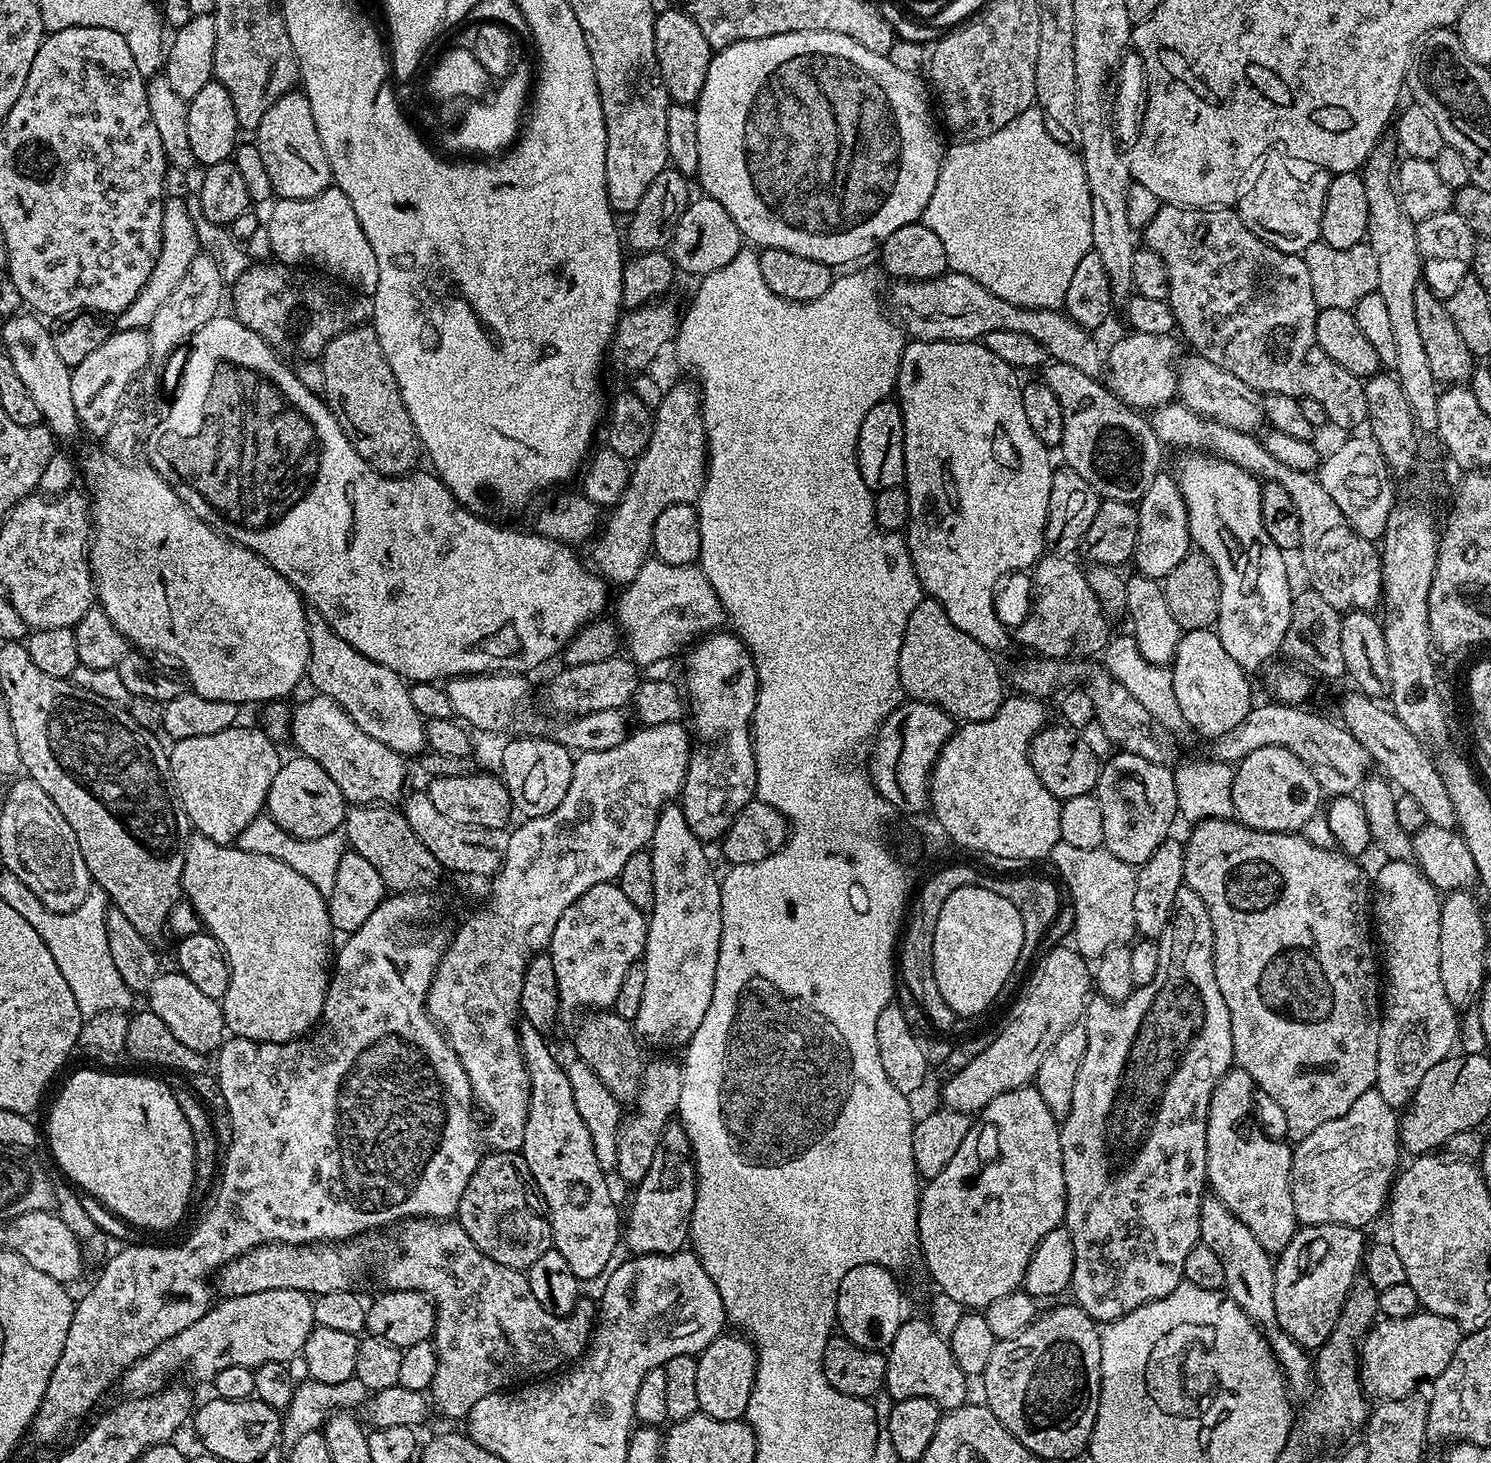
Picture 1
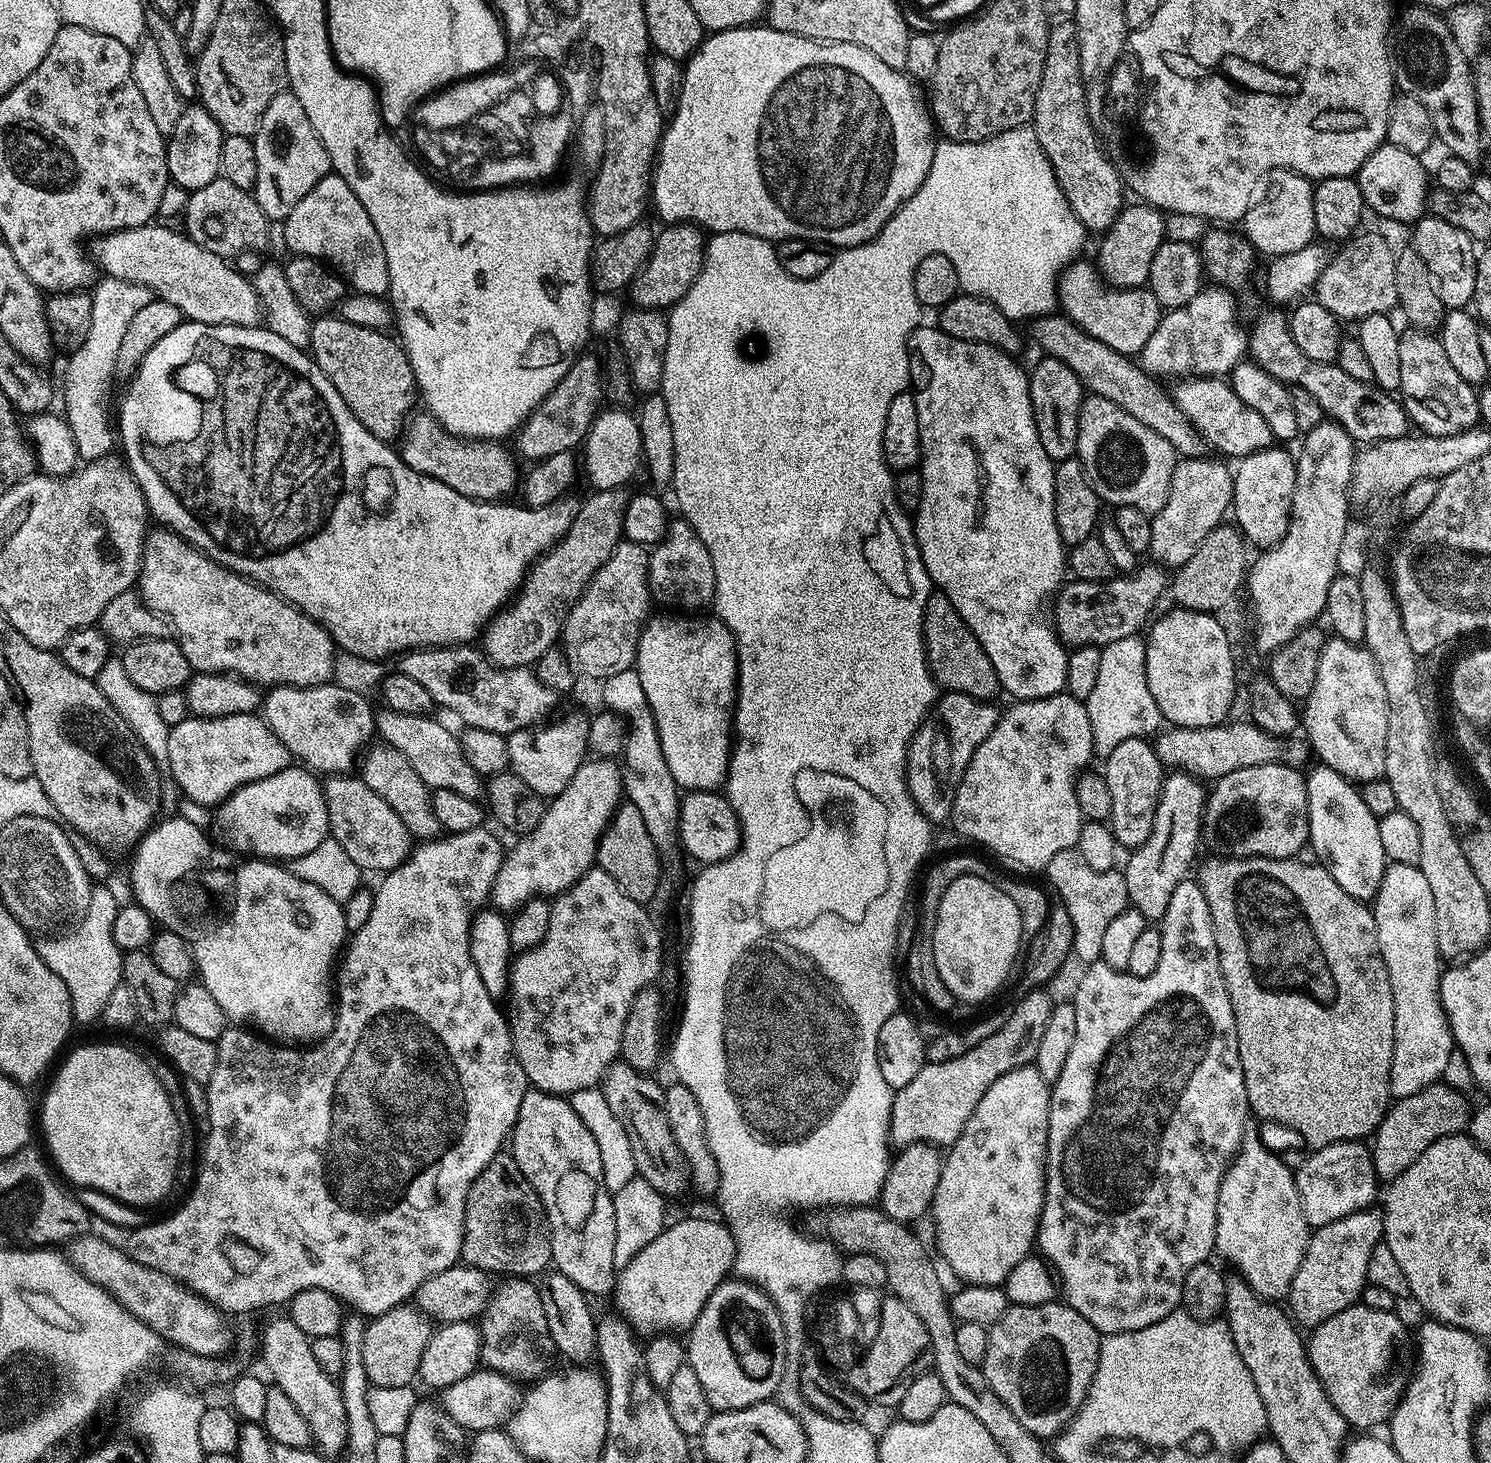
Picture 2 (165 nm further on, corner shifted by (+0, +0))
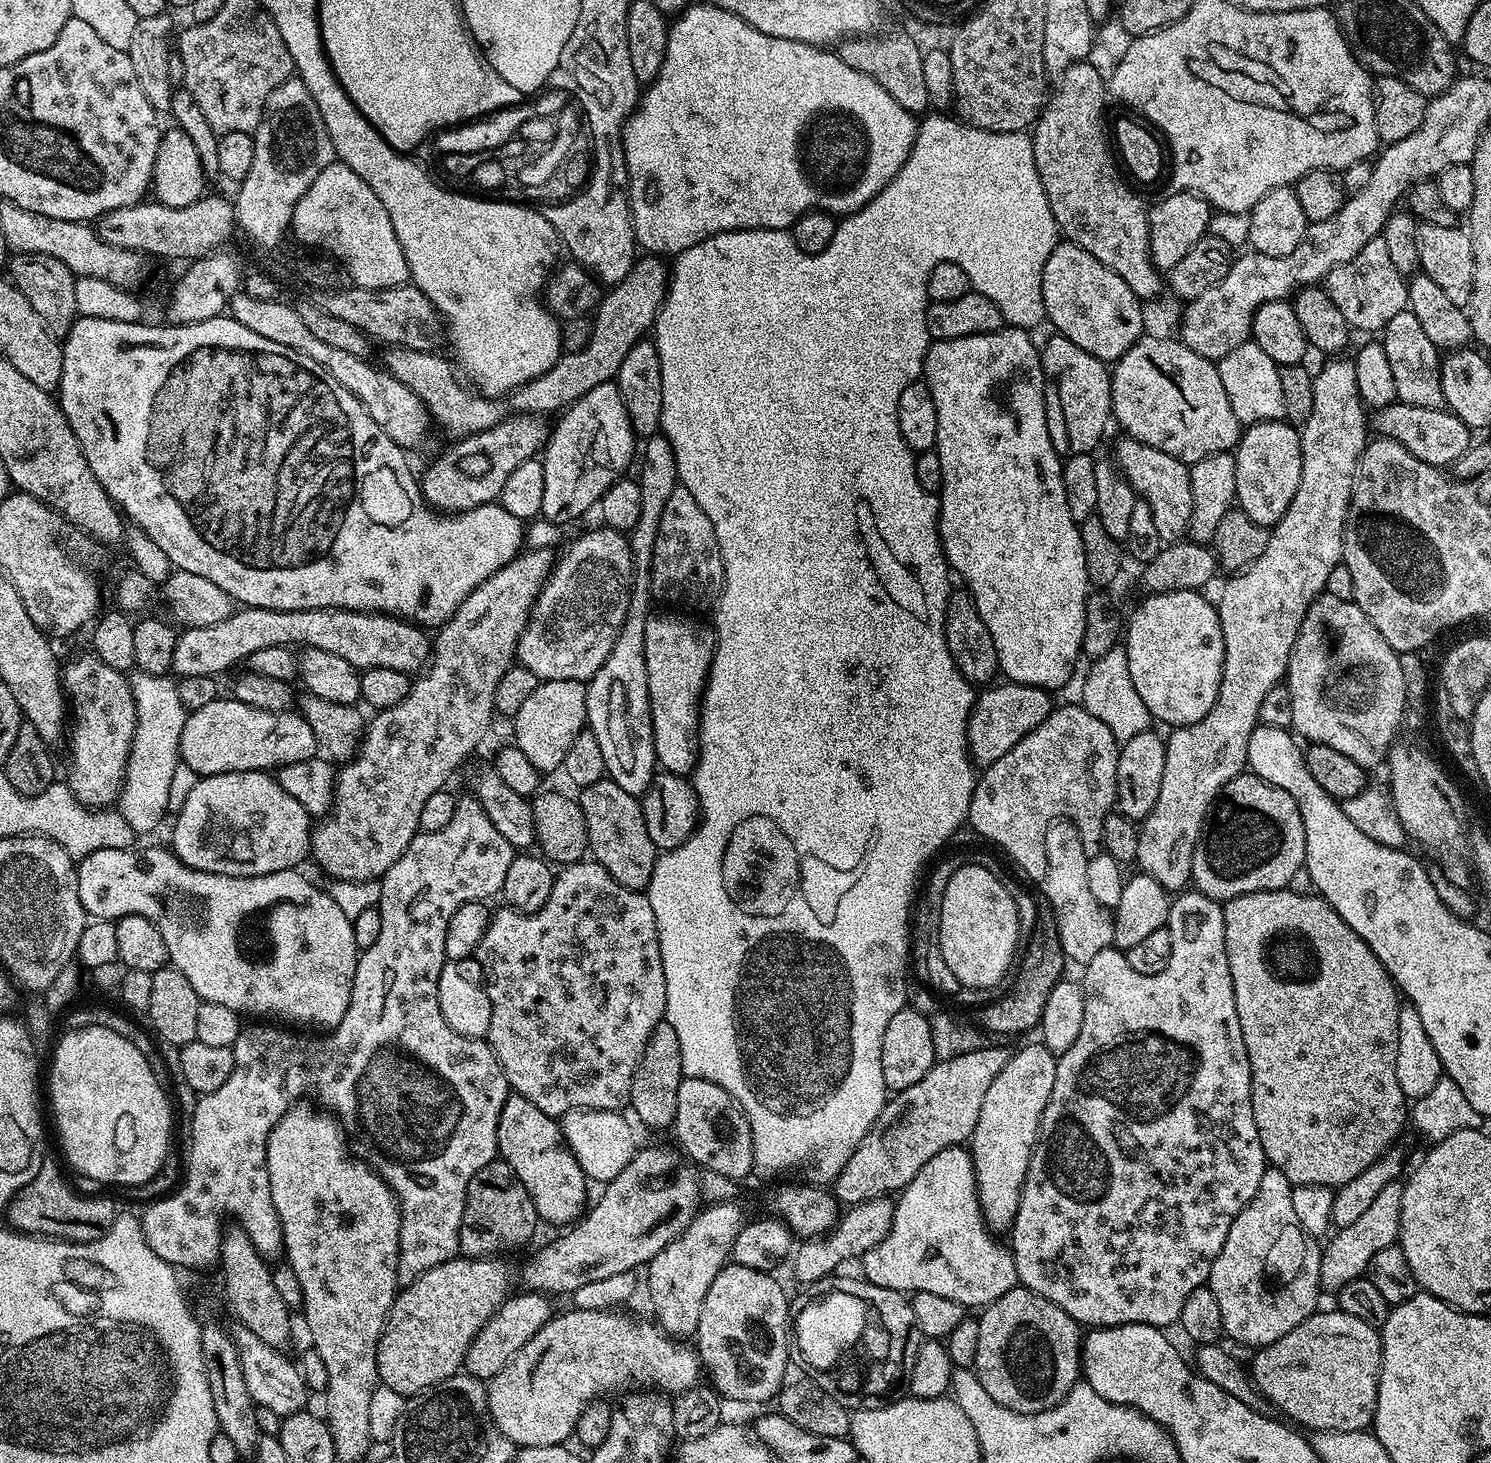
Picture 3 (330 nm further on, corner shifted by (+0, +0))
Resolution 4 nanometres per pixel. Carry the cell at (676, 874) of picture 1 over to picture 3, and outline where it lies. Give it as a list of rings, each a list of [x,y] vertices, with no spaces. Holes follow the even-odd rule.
[[[656,433],[649,437],[643,443],[641,458],[642,468],[636,476],[641,495],[641,513],[628,534],[633,562],[631,600],[627,604],[622,630],[618,630],[618,638],[610,654],[606,654],[606,662],[602,662],[602,666],[586,684],[587,727],[592,730],[602,748],[607,779],[622,786],[626,794],[637,798],[643,797],[658,771],[646,674],[646,622],[652,610],[650,566],[662,511],[679,485],[673,448],[664,435]]]

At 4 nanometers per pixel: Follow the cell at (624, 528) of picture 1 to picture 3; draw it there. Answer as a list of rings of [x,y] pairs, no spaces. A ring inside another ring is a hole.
[[[528,548],[521,551],[520,555],[515,556],[509,564],[502,566],[502,570],[498,570],[493,576],[486,578],[486,582],[479,584],[465,598],[462,606],[458,606],[456,613],[445,624],[440,625],[434,636],[432,655],[422,674],[413,679],[410,694],[406,694],[406,698],[402,698],[402,702],[398,702],[398,706],[381,708],[373,715],[376,716],[373,720],[371,717],[367,721],[356,755],[337,771],[336,790],[332,793],[332,806],[328,815],[323,817],[312,830],[310,856],[313,861],[316,859],[317,866],[328,875],[328,878],[332,880],[379,880],[381,876],[386,874],[386,870],[390,870],[390,866],[394,866],[394,862],[398,862],[398,858],[402,858],[402,854],[410,846],[410,842],[416,836],[416,833],[420,831],[422,806],[430,798],[430,794],[441,791],[447,785],[444,783],[455,774],[456,767],[483,742],[484,735],[487,734],[488,727],[492,724],[492,716],[494,717],[496,712],[494,690],[498,686],[502,674],[506,674],[506,670],[513,667],[516,660],[516,647],[521,634],[524,633],[525,626],[528,625],[528,616],[532,612],[534,602],[540,597],[542,586],[547,582],[549,574],[552,573],[552,566],[557,559],[557,553],[551,548]]]

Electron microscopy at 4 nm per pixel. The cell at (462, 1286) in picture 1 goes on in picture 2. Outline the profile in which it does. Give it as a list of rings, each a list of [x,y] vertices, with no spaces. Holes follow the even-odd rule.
[[[508,1278],[504,1286],[493,1293],[492,1301],[479,1321],[480,1330],[480,1359],[491,1371],[500,1372],[503,1376],[510,1376],[517,1381],[535,1381],[549,1371],[548,1363],[554,1357],[552,1339],[546,1326],[546,1314],[542,1310],[540,1289],[531,1279]]]

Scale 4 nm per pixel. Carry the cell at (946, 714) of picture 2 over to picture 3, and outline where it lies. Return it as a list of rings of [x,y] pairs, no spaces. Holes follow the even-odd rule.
[[[1003,683],[985,687],[977,695],[968,719],[968,755],[972,757],[973,765],[981,769],[988,768],[994,762],[998,762],[1002,754],[1014,750],[1014,746],[1018,746],[1018,742],[1022,742],[1022,738],[1026,738],[1030,730],[1046,722],[1054,707],[1054,701],[1048,697],[1051,695],[1047,688]]]

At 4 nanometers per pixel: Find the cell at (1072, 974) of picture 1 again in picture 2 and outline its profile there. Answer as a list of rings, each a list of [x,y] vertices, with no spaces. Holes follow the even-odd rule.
[[[1028,994],[1012,1008],[1012,1013],[989,1037],[975,1041],[972,1049],[953,1058],[950,1062],[925,1063],[915,1078],[905,1088],[895,1089],[892,1098],[892,1121],[888,1134],[893,1145],[905,1146],[926,1143],[929,1146],[951,1146],[962,1134],[964,1123],[974,1114],[974,1106],[982,1102],[982,1094],[1010,1070],[1029,1067],[1038,1054],[1038,1042],[1050,1018],[1053,1001],[1039,1000],[1036,994]]]

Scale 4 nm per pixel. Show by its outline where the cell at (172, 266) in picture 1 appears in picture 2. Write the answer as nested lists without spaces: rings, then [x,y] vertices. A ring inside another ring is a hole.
[[[101,277],[95,290],[91,291],[91,318],[87,336],[81,347],[67,357],[62,384],[64,398],[64,417],[70,426],[71,434],[79,437],[80,426],[92,424],[104,426],[108,422],[106,396],[108,380],[111,378],[116,362],[120,358],[120,348],[126,327],[134,315],[154,298],[148,288],[140,284],[127,284],[125,280]]]

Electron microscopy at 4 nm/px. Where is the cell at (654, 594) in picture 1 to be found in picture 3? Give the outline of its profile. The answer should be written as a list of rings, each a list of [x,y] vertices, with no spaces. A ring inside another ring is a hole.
[[[597,526],[593,532],[580,536],[568,549],[559,553],[552,566],[547,582],[542,586],[540,597],[534,602],[528,616],[528,625],[516,647],[519,667],[530,670],[541,682],[546,680],[579,680],[587,682],[606,662],[606,654],[622,630],[627,604],[631,600],[633,562],[629,537],[613,528]]]

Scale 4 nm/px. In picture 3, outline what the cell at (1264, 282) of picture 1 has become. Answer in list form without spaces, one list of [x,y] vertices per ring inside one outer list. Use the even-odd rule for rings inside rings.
[[[1394,403],[1375,413],[1376,428],[1381,437],[1404,444],[1414,458],[1441,470],[1466,454],[1474,443],[1473,433],[1454,413],[1444,408],[1427,408],[1413,404]]]

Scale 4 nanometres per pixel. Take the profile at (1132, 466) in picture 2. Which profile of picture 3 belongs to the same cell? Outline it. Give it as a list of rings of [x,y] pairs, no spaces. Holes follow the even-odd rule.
[[[1123,438],[1116,444],[1114,463],[1121,474],[1130,482],[1139,499],[1146,501],[1154,514],[1154,526],[1158,526],[1158,534],[1164,544],[1175,544],[1183,541],[1188,536],[1188,523],[1192,513],[1192,495],[1190,494],[1190,468],[1178,458],[1158,450],[1154,446],[1146,446],[1142,442],[1131,438]]]

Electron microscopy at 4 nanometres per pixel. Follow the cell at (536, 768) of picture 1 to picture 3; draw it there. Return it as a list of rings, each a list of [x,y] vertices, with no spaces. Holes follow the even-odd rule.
[[[546,680],[538,685],[534,694],[530,694],[530,698],[526,698],[522,710],[518,710],[518,714],[514,718],[514,724],[516,724],[515,747],[520,748],[522,754],[526,754],[526,758],[530,758],[530,762],[534,762],[534,766],[541,774],[548,774],[563,765],[570,746],[573,745],[578,734],[586,728],[588,723],[587,693],[587,687],[579,680]]]

